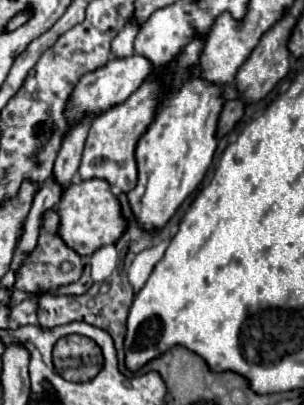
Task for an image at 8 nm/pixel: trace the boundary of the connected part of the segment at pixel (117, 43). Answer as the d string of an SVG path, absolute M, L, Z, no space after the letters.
M128 22L126 28L114 38L114 44L112 44L112 54L114 56L132 56L134 50L132 50L132 42L134 42L134 36L138 34L138 26Z

